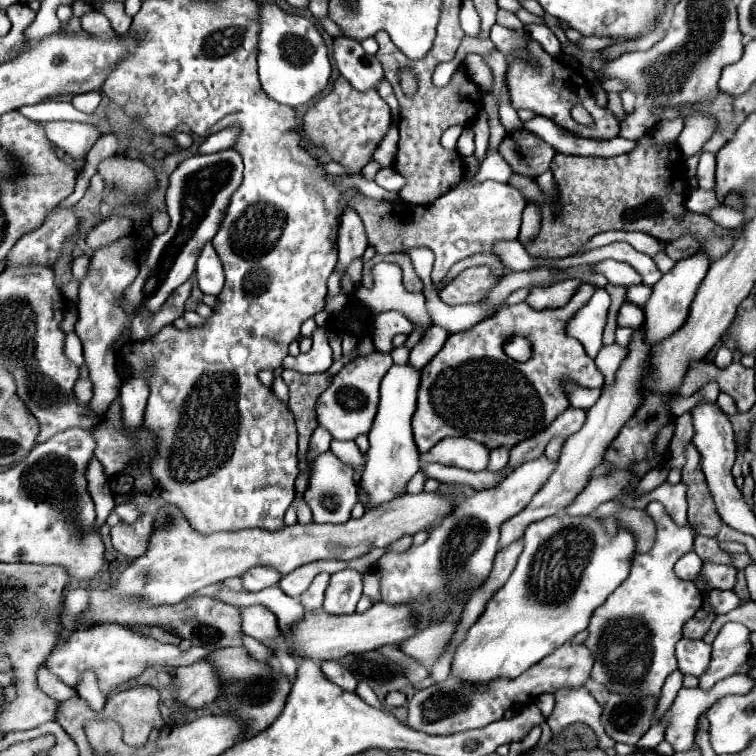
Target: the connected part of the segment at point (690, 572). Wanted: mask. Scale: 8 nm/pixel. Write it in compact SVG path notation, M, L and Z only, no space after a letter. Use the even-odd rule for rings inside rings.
M690 551L690 553L682 555L676 561L676 569L674 571L684 581L698 581L700 573L702 573L702 559L694 551Z

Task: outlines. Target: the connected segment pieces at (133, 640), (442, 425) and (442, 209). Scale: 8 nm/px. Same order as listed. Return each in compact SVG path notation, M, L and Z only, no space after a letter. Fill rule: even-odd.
M102 623L86 629L76 629L68 635L68 639L62 645L56 645L50 657L46 659L46 667L50 673L54 673L64 685L76 687L82 679L84 671L96 673L98 687L104 697L110 695L116 687L136 679L142 675L146 667L152 665L188 665L198 659L204 659L208 655L202 647L192 647L190 651L180 651L176 645L160 643L140 631L128 629L118 623Z
M582 283L564 307L536 311L524 301L504 305L472 329L450 335L440 353L422 369L418 407L412 417L418 451L430 451L444 437L464 435L488 449L512 449L516 443L548 427L548 423L568 409L570 403L560 379L574 379L582 387L602 387L604 377L594 359L586 355L584 347L574 337L564 333L566 323L592 295L594 285ZM520 331L522 337L528 337L532 343L532 357L524 363L512 361L502 349L504 341L510 339L510 335L520 335Z
M464 179L454 191L444 193L424 213L414 213L402 203L374 201L358 193L352 199L352 207L360 213L366 223L368 243L376 247L376 253L404 253L412 247L428 247L434 251L434 271L432 283L440 283L448 269L464 257L476 253L492 253L492 245L500 239L516 239L520 215L526 207L526 201L518 189L508 183L488 180L478 185L470 185Z

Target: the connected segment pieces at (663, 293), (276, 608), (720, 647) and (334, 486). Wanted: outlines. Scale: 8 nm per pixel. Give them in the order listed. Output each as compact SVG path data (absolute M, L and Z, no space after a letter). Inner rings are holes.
M698 251L686 259L680 259L652 289L652 297L648 299L644 313L646 313L646 341L662 341L670 335L674 335L688 319L690 303L710 267L710 255L704 251Z
M222 585L222 587L220 587L220 593L216 595L216 599L218 599L218 601L224 601L224 603L230 603L230 605L234 605L234 607L264 605L264 607L268 607L268 609L278 617L280 629L286 629L288 625L296 623L296 621L302 619L302 615L304 615L304 607L300 605L300 601L288 597L284 591L280 591L278 585L268 587L268 589L262 589L262 591L258 591L258 593L248 593L248 591L234 593L234 591L228 591L228 589Z
M726 623L712 643L712 661L708 671L698 677L702 689L710 689L716 681L734 675L746 663L750 653L750 631L740 623Z
M326 451L316 457L310 477L310 487L304 493L304 501L312 509L314 523L346 523L350 519L350 511L358 501L358 491L354 483L354 469L342 463L332 451Z

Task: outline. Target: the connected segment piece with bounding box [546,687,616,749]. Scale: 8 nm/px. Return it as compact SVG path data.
M562 687L560 691L554 693L554 697L556 697L556 707L552 715L546 719L554 735L560 733L570 721L580 721L594 729L600 749L614 747L616 741L606 735L604 725L600 723L602 707L586 687Z

